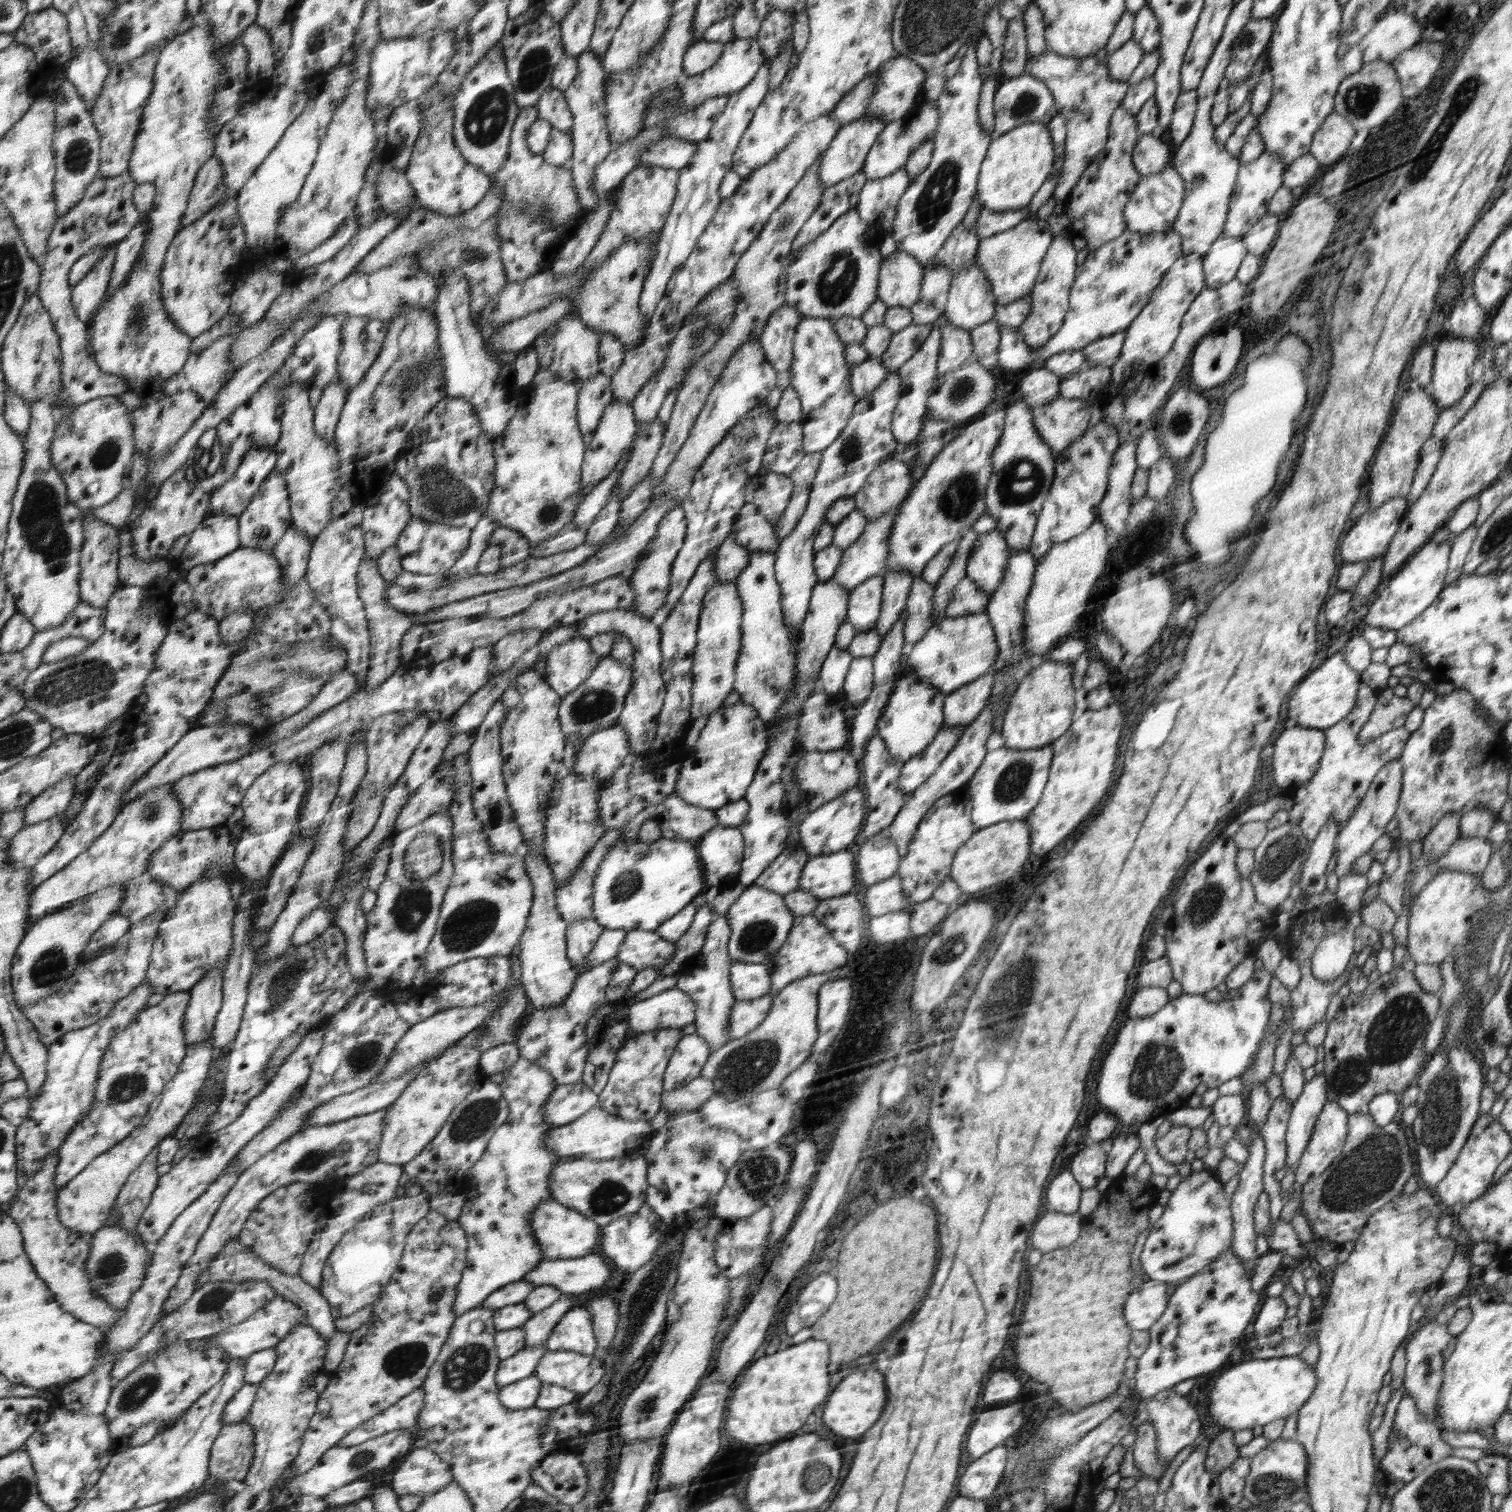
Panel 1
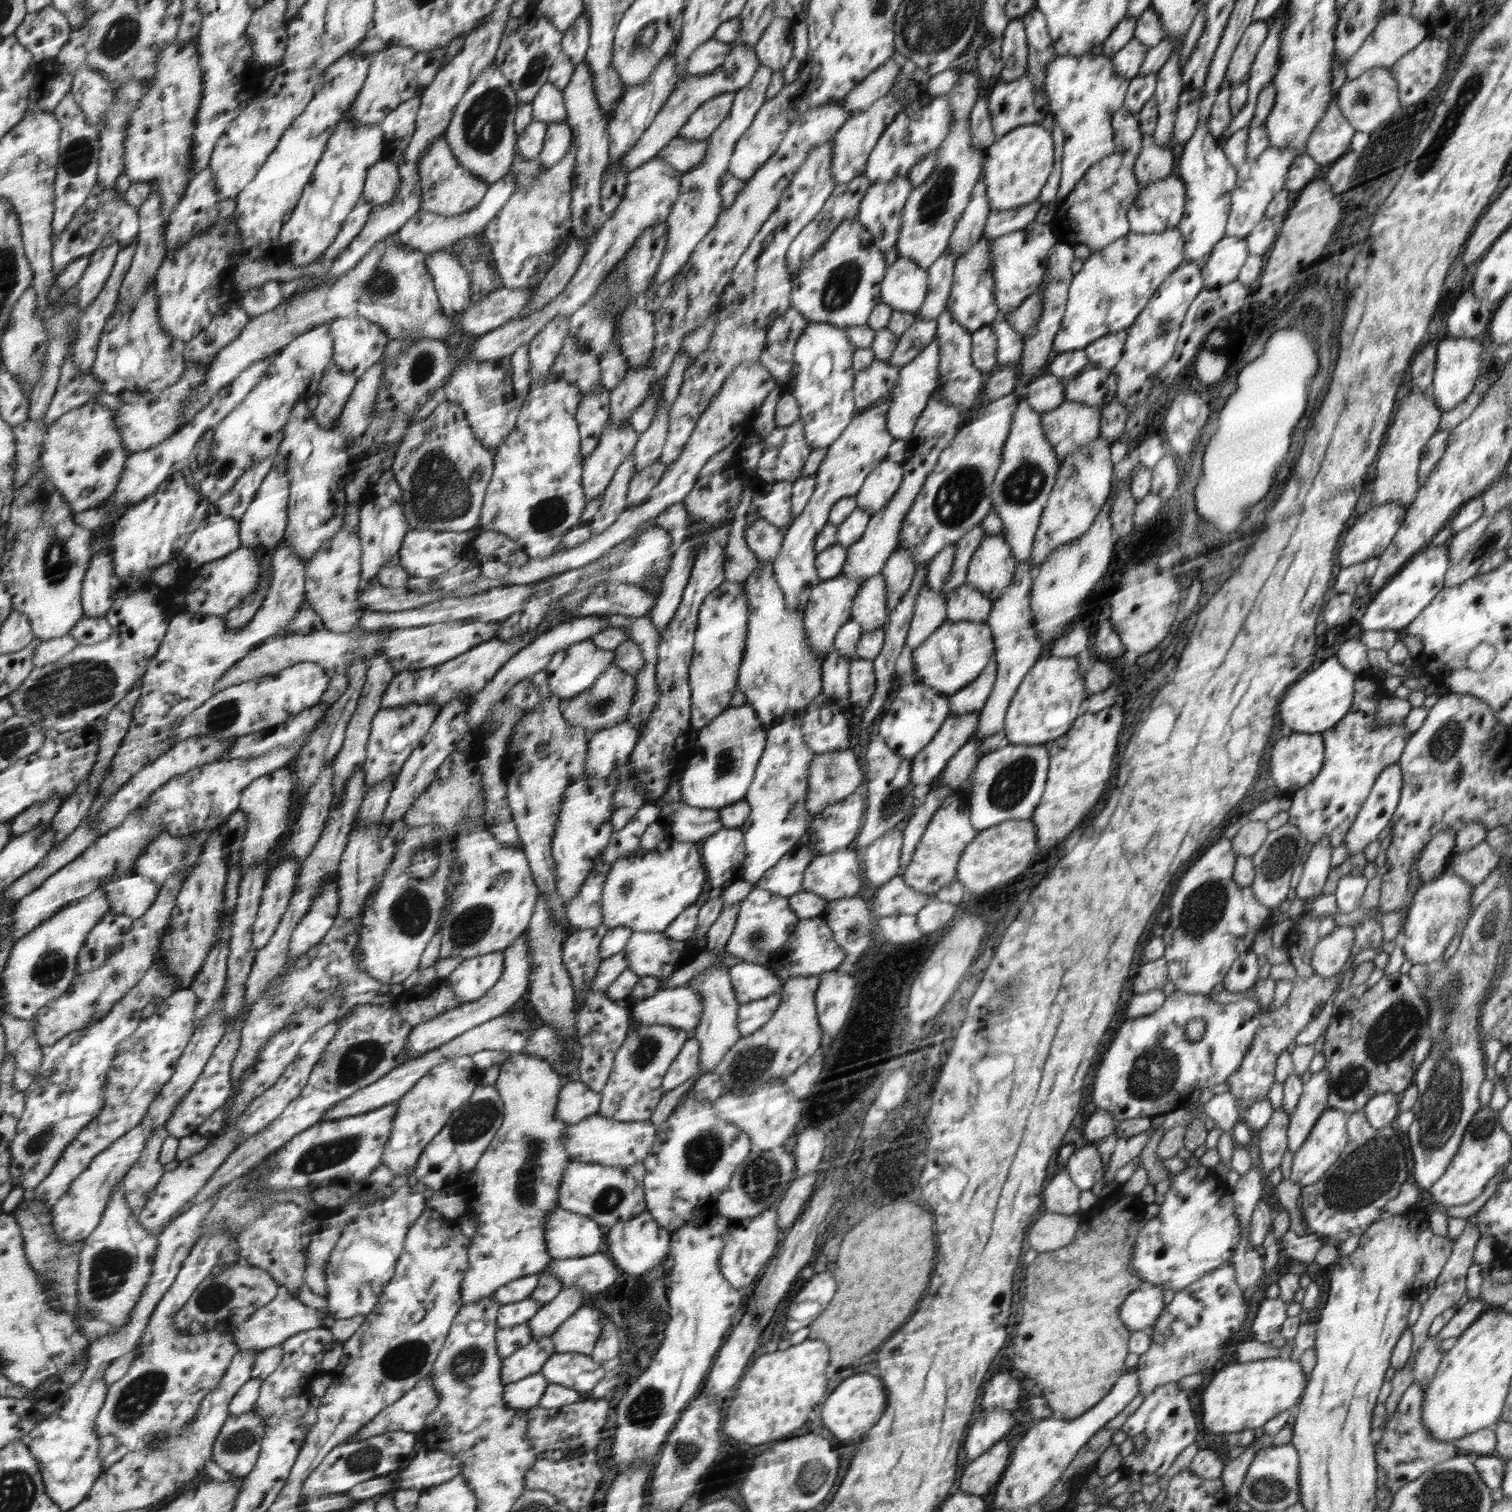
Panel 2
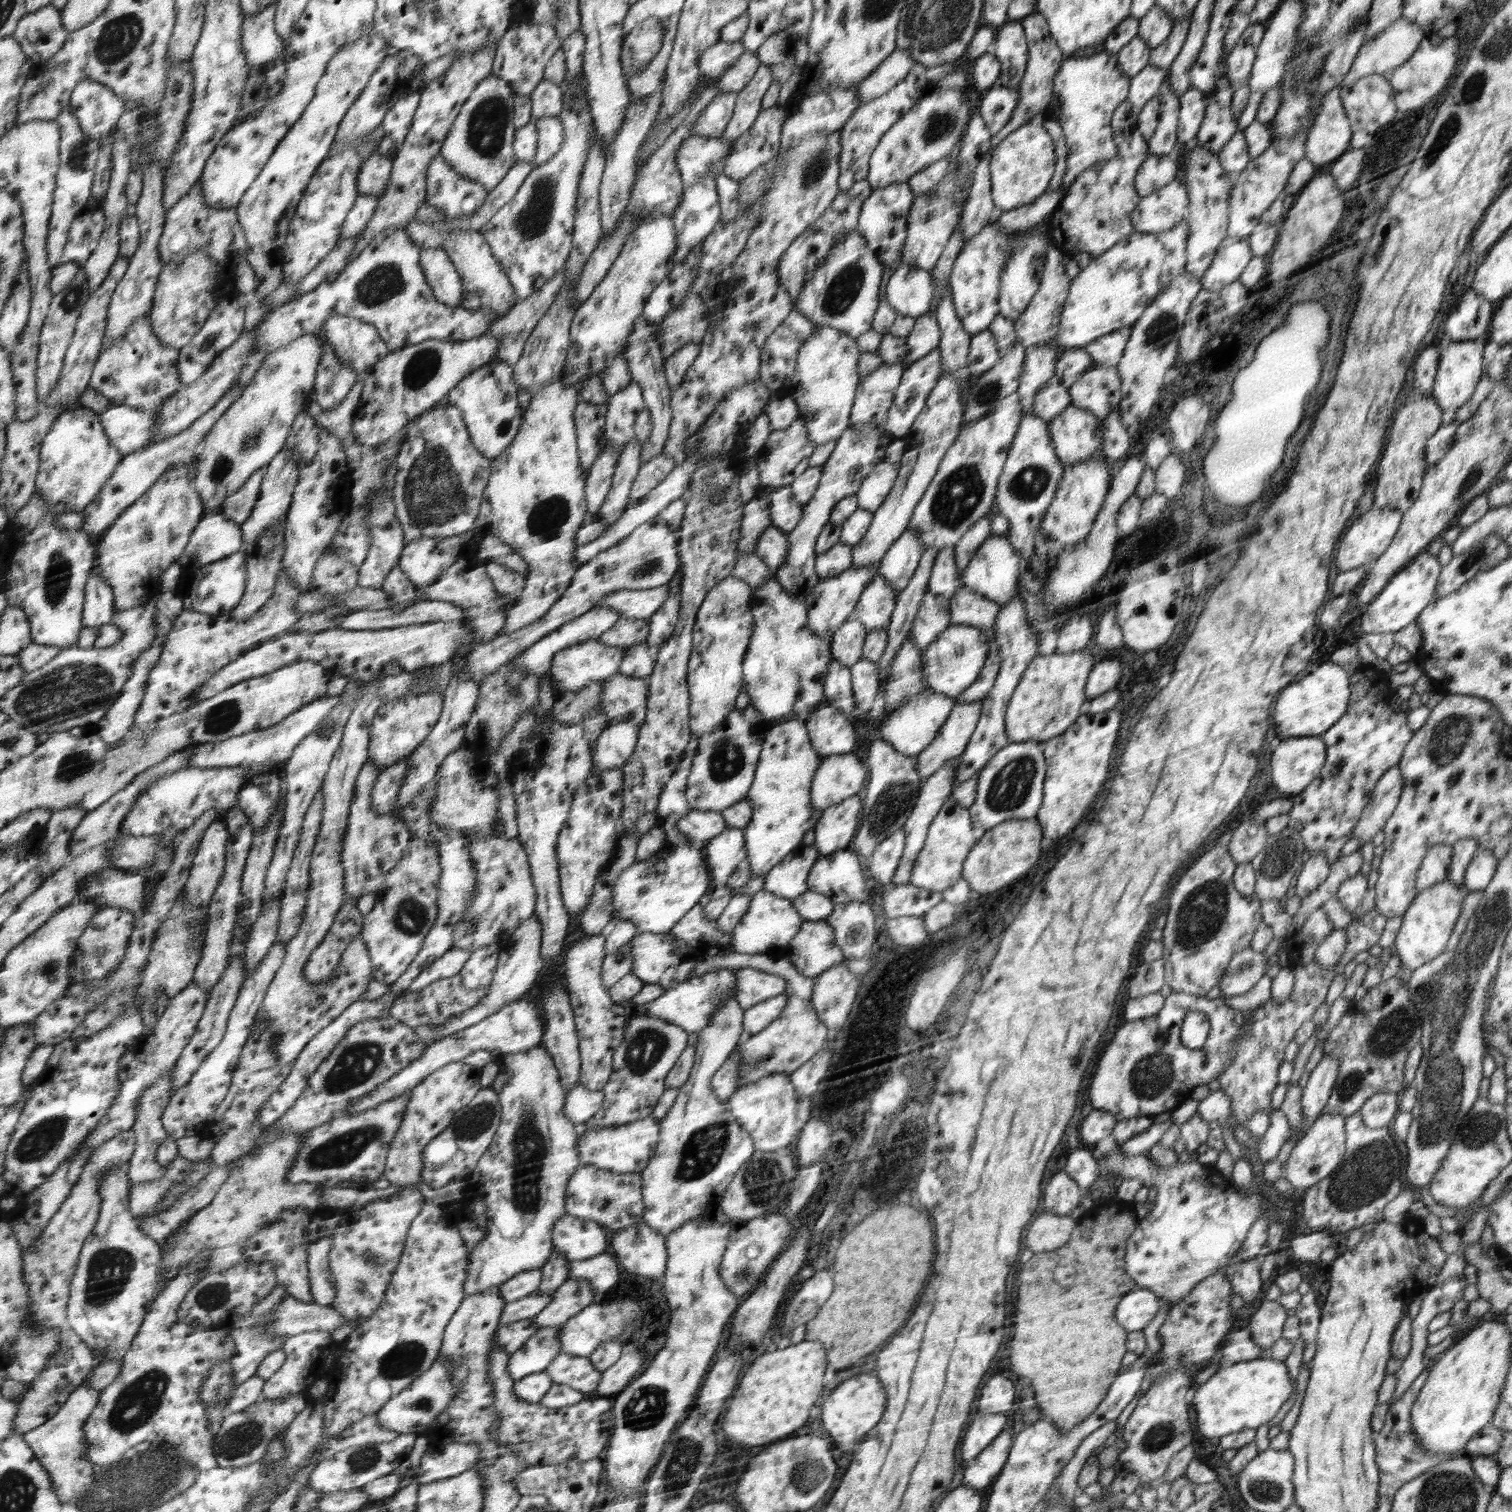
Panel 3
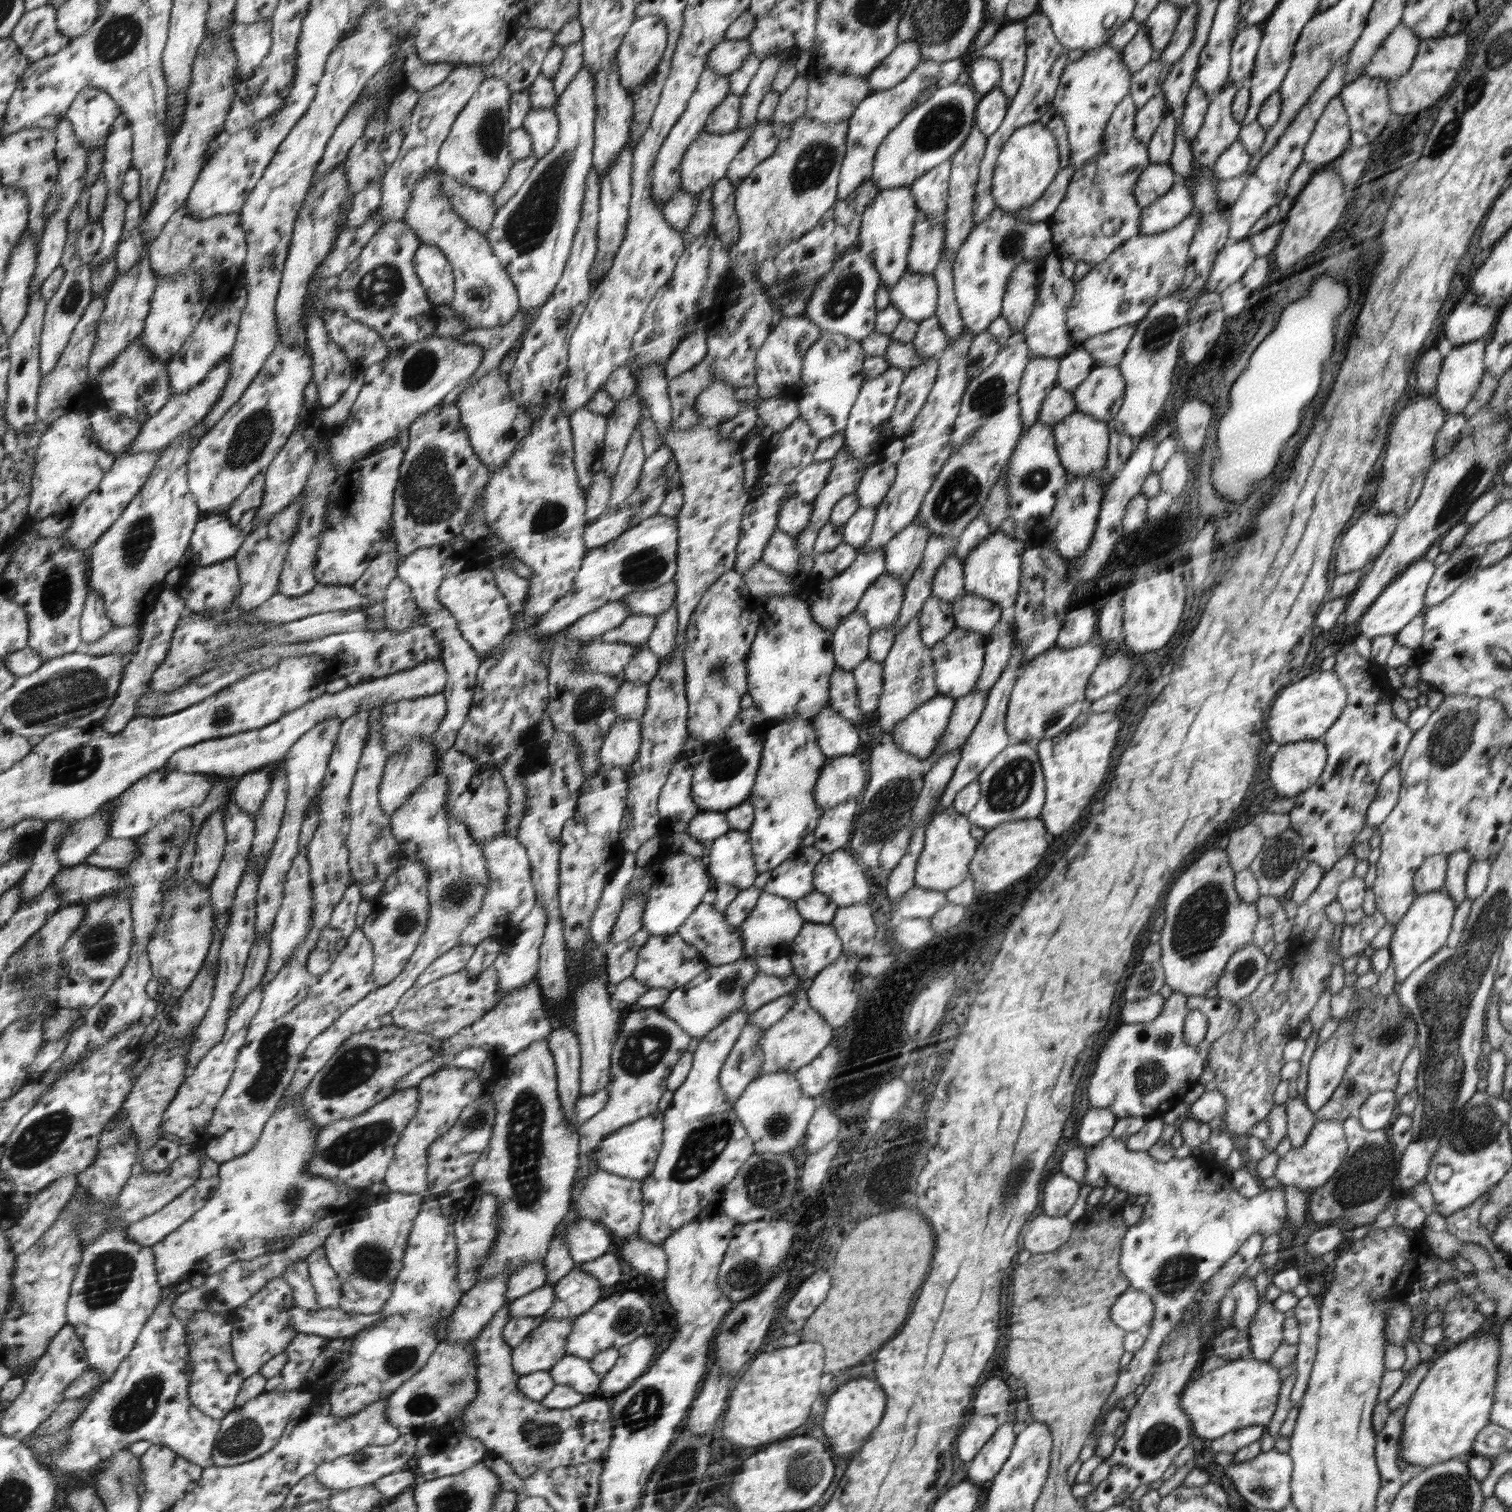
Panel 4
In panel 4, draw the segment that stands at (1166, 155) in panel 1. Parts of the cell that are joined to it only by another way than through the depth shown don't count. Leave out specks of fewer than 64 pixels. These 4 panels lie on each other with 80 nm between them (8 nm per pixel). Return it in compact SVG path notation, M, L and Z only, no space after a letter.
M1149 163L1136 182L1134 194L1138 205L1150 207L1172 188L1174 177L1174 169L1169 163Z

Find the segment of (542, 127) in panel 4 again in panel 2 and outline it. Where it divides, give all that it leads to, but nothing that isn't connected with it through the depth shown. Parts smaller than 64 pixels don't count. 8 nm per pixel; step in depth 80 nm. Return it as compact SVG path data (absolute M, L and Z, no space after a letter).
M561 122L547 123L547 133L544 137L543 150L538 154L542 167L547 168L560 162L572 144L573 130L569 124Z

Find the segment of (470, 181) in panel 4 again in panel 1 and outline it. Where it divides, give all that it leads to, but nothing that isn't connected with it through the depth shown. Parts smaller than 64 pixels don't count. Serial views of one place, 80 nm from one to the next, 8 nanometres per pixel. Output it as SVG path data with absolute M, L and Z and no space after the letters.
M501 42L489 50L466 75L454 101L454 145L466 162L494 177L503 169L510 154L511 130L520 114L515 87L507 70L506 53Z

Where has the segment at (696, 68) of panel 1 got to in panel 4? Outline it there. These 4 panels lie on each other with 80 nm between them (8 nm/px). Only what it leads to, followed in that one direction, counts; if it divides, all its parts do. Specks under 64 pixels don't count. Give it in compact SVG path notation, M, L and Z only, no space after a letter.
M748 38L733 41L725 39L709 53L706 68L721 75L732 74L741 68L743 61L751 53L751 42Z

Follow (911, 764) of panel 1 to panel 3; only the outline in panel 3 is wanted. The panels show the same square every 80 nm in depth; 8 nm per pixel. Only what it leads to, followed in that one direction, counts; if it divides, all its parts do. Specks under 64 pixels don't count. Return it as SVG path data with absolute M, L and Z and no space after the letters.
M981 702L955 704L954 710L927 749L917 755L919 779L926 782L948 761L956 759L967 748L982 713Z

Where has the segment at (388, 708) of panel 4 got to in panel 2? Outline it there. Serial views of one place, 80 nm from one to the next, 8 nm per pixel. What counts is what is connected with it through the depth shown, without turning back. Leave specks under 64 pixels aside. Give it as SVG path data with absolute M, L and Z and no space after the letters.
M423 703L380 710L375 714L367 742L366 763L363 765L366 768L366 788L370 788L373 784L384 781L388 776L394 776L402 770L404 762L410 758L410 753L419 746L422 737L430 730L439 710L439 706Z

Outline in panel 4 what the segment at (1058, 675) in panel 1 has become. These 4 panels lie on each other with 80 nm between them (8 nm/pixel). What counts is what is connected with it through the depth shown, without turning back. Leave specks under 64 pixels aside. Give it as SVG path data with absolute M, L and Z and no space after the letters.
M1088 642L1078 648L1049 649L1024 666L1012 689L1007 710L1007 733L1012 740L1042 741L1066 730L1082 712L1080 704L1084 702L1088 678L1094 673L1102 656L1102 648L1098 644Z

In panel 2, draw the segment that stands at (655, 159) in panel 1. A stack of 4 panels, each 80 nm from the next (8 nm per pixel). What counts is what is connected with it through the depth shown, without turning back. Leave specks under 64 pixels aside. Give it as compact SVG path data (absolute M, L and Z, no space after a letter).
M678 136L662 148L662 151L658 153L658 158L664 164L668 164L668 166L672 166L676 171L684 174L702 163L704 148L706 148L706 141L696 141L696 139Z

